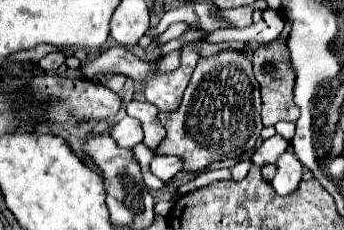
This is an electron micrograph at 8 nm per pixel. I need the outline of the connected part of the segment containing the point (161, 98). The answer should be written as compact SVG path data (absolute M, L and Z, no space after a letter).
M186 44L182 48L182 66L178 70L170 74L154 74L146 82L144 90L146 100L158 106L160 112L174 112L182 102L182 94L190 82L196 62L198 62L196 44Z

